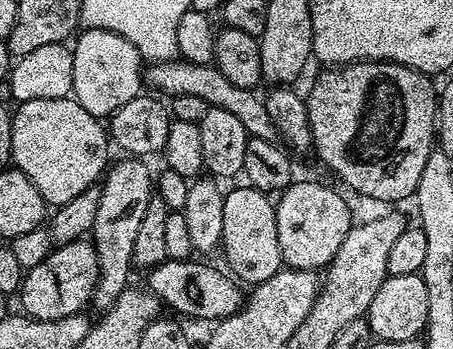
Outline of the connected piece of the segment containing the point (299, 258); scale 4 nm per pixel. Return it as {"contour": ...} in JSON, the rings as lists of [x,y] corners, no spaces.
{"contour":[[[291,182],[277,195],[274,211],[282,261],[292,270],[318,272],[329,266],[336,252],[340,252],[340,244],[344,244],[344,236],[348,236],[352,225],[349,204],[322,182]]]}

